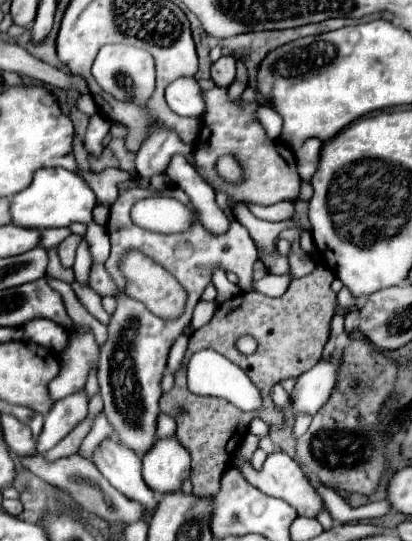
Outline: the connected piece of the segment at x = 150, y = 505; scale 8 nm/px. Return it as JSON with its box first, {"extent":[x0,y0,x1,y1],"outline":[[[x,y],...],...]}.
{"extent":[93,440,157,522],"outline":[[[103,440],[93,454],[93,462],[99,472],[129,500],[139,502],[145,508],[145,520],[149,522],[157,508],[157,494],[141,478],[141,458],[127,446]]]}

